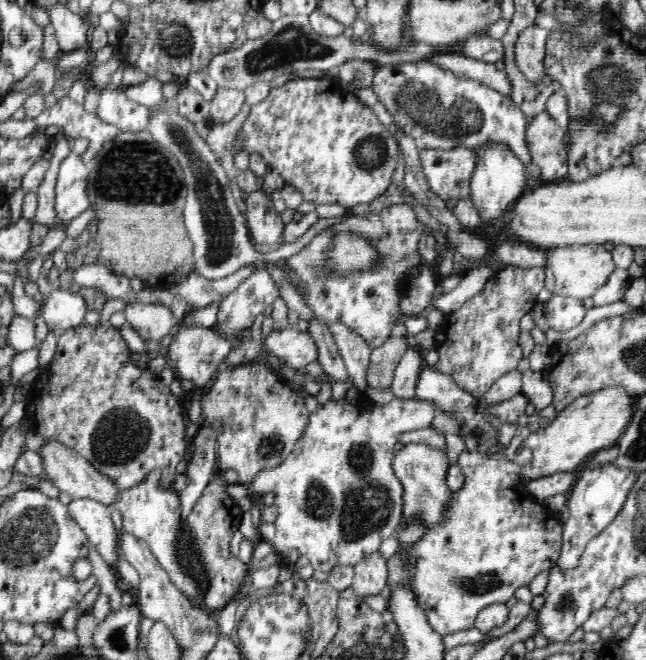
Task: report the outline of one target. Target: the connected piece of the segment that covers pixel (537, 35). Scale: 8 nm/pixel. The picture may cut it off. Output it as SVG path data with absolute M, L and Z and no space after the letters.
M537 25L528 26L519 34L516 42L516 65L524 77L539 84L544 76L544 58L549 32Z

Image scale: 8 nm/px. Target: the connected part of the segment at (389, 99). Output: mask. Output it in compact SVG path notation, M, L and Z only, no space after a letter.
M420 60L418 64L402 63L384 67L377 66L372 91L376 93L378 100L383 102L398 128L412 139L419 151L452 150L457 149L458 146L478 148L480 144L484 144L488 140L495 140L495 142L509 144L514 155L518 156L525 166L532 162L528 149L524 145L527 115L510 96L494 91L486 87L486 84L478 83L478 80L464 80L450 70L443 70L431 62Z

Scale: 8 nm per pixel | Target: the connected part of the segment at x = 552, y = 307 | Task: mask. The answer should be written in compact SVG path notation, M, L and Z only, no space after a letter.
M558 294L545 303L544 309L549 328L562 332L578 326L587 311L582 299Z

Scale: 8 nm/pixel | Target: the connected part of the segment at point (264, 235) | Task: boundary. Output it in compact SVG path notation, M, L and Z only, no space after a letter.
M256 190L252 194L248 194L245 200L247 206L246 222L251 234L252 241L257 247L277 247L282 241L281 236L284 232L285 223L280 217L280 213L274 209L269 195L262 190Z

